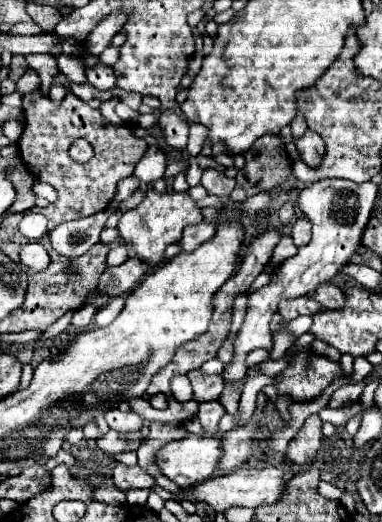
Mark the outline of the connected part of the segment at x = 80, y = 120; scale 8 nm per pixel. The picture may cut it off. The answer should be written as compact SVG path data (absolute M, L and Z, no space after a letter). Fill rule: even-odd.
M38 87L22 99L22 109L24 133L18 141L22 161L36 179L46 181L58 193L58 199L48 207L32 209L48 217L48 231L64 221L82 219L106 209L114 199L118 181L132 175L136 163L148 149L148 143L142 137L134 135L134 127L126 123L108 123L102 117L100 109L90 107L74 93L68 93L62 101L52 101L50 95L44 95L42 87ZM80 137L94 147L94 157L88 163L70 161L68 155L68 147Z

